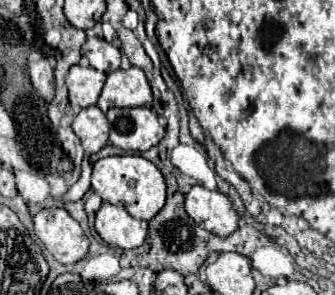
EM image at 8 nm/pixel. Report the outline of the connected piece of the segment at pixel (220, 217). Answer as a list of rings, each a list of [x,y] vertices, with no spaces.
[[[197,184],[185,194],[185,210],[199,226],[221,238],[237,230],[239,216],[231,200],[221,192],[211,192]]]

